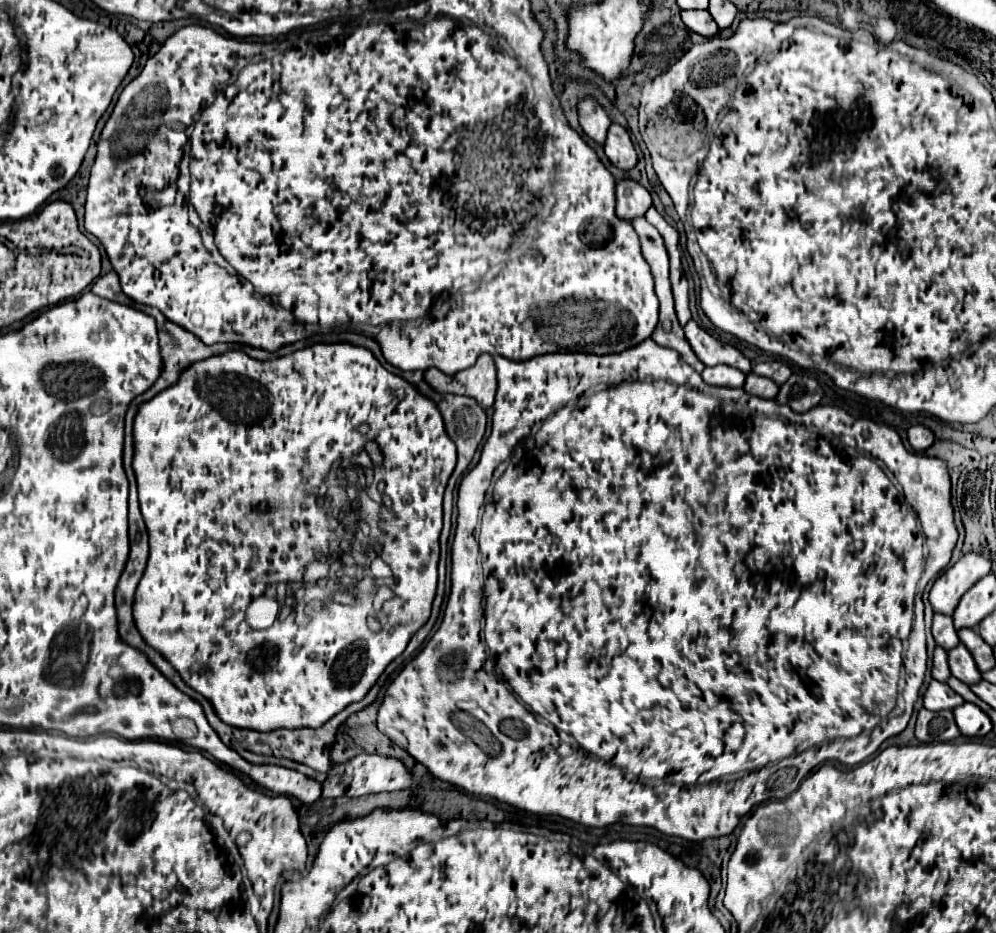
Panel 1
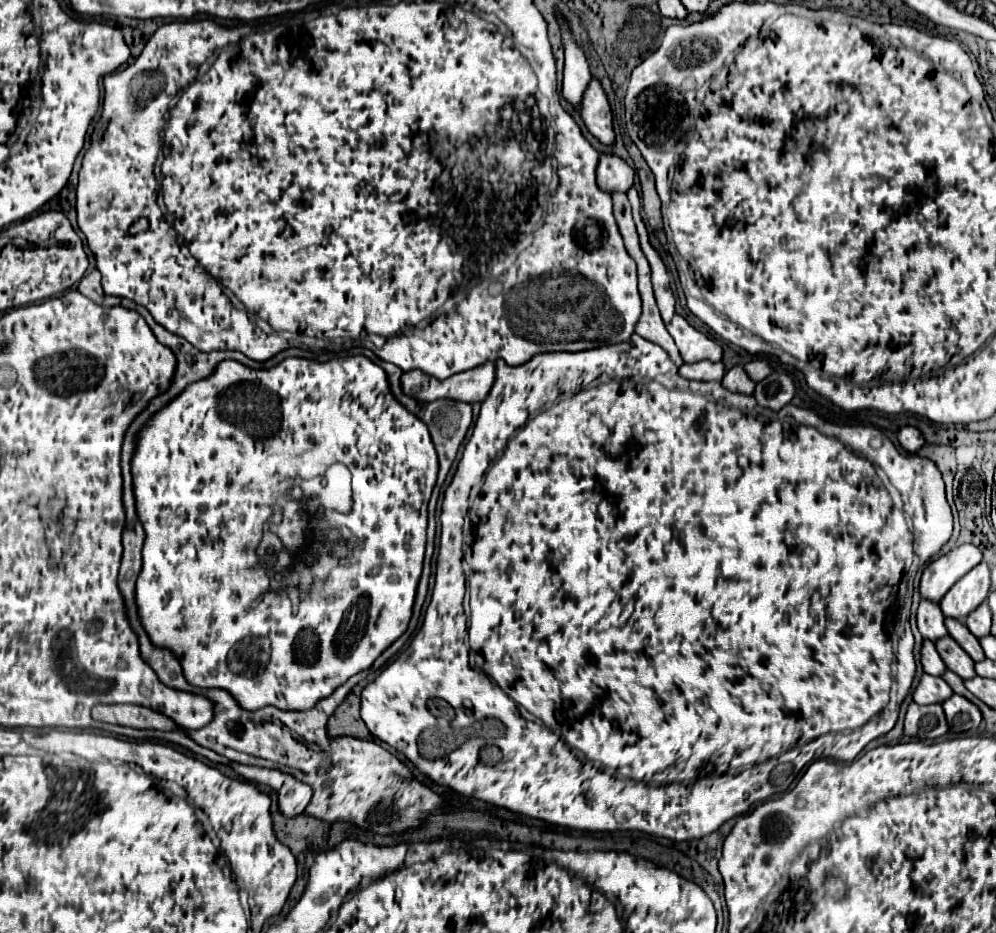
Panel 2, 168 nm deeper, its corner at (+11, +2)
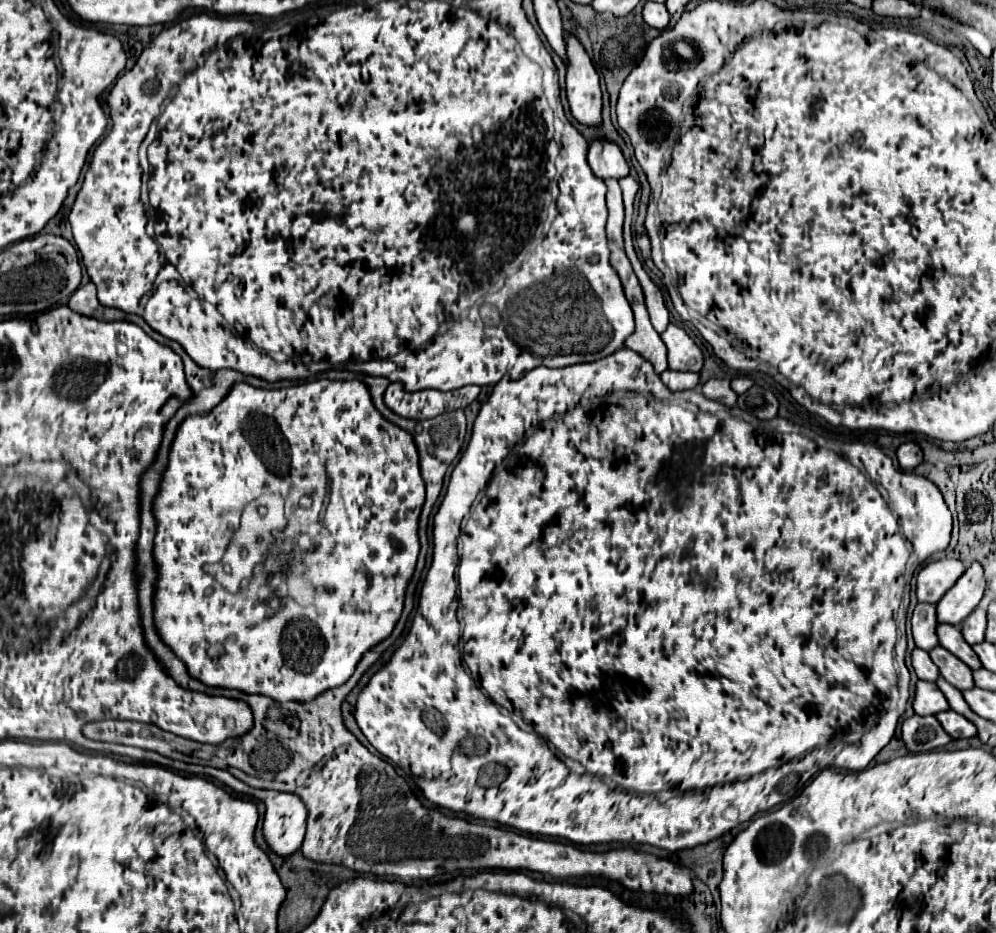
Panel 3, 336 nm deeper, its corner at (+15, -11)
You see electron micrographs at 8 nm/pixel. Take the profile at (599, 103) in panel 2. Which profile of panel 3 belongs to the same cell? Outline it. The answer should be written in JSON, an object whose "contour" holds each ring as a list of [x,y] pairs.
{"contour":[[[564,33],[568,73],[566,73],[566,97],[572,115],[586,125],[598,125],[602,121],[602,91],[598,73],[584,51],[582,43],[572,33]]]}

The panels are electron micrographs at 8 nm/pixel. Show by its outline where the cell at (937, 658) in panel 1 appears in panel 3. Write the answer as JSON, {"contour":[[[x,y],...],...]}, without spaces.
{"contour":[[[914,649],[912,651],[912,665],[914,665],[916,675],[924,681],[936,681],[938,675],[940,675],[938,667],[932,663],[930,655],[924,649]]]}

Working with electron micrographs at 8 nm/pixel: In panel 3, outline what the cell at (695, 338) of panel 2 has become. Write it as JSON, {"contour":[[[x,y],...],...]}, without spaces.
{"contour":[[[668,325],[668,329],[662,333],[662,341],[668,349],[668,369],[696,373],[702,369],[702,353],[682,327]]]}

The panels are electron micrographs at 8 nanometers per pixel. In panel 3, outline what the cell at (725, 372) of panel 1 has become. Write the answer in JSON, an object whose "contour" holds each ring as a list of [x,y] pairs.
{"contour":[[[662,371],[660,373],[662,383],[670,391],[684,391],[684,389],[694,389],[698,385],[698,373],[682,373],[682,371]]]}

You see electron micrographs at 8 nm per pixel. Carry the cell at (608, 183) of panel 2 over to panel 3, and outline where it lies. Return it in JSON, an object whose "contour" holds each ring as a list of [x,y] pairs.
{"contour":[[[592,139],[588,143],[588,165],[596,173],[596,177],[622,179],[628,175],[628,163],[620,151],[620,147],[610,139]]]}

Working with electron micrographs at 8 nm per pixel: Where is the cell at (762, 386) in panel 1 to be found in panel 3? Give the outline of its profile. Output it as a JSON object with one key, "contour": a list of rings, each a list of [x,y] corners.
{"contour":[[[710,379],[702,385],[702,395],[708,399],[716,399],[718,403],[726,405],[726,407],[734,407],[738,395],[732,393],[730,381],[728,379]]]}

